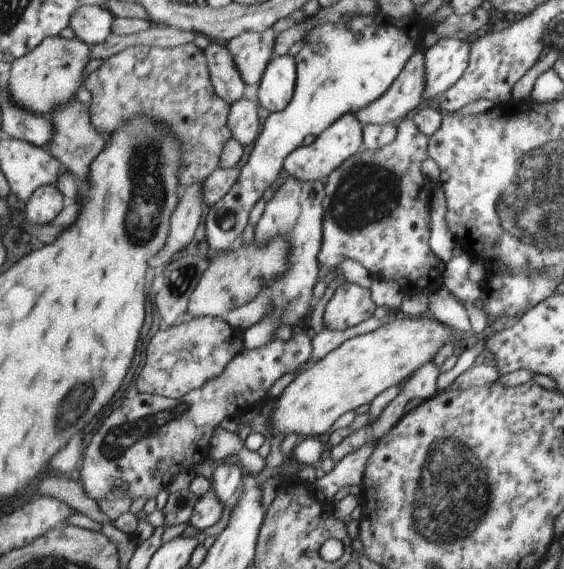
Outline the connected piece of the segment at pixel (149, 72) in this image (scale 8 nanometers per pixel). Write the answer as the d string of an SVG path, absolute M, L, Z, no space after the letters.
M194 43L172 48L138 45L129 46L103 62L101 67L97 67L83 81L85 88L91 93L89 108L91 123L100 134L109 136L115 133L127 119L149 115L151 119L165 125L171 131L171 135L183 145L181 165L177 175L179 185L201 183L219 167L222 149L232 138L231 131L227 127L230 105L215 93L204 51L197 49Z

